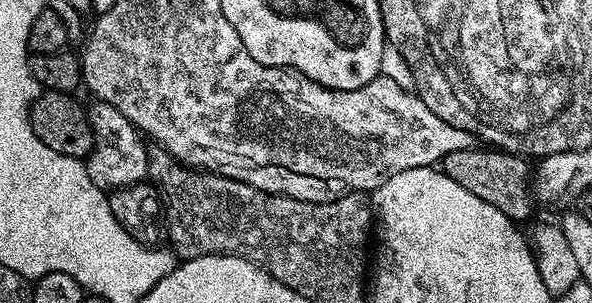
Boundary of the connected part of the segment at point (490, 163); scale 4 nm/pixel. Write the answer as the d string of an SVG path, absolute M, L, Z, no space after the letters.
M475 145L468 149L456 149L456 153L448 153L442 158L440 169L456 185L464 185L468 193L476 193L480 201L488 201L500 213L509 219L521 221L530 215L532 208L532 167L523 156L511 153L509 150L481 151L481 146Z

